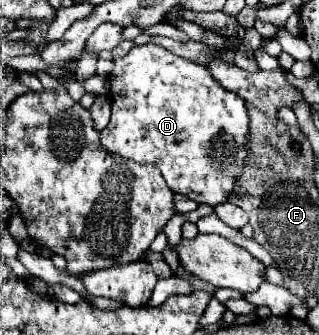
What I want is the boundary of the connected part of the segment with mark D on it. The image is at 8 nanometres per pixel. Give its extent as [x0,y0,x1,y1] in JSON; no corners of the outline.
[101,43,249,207]

